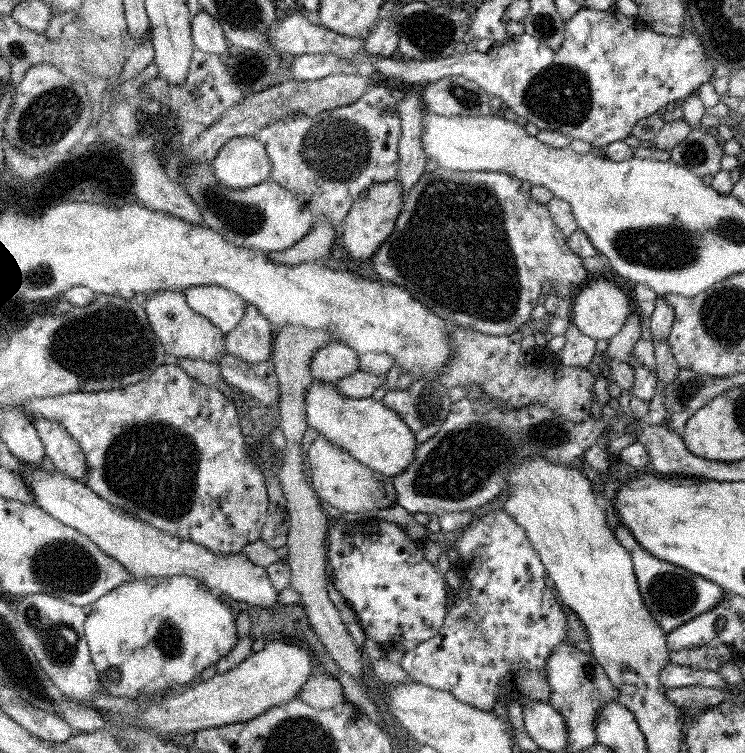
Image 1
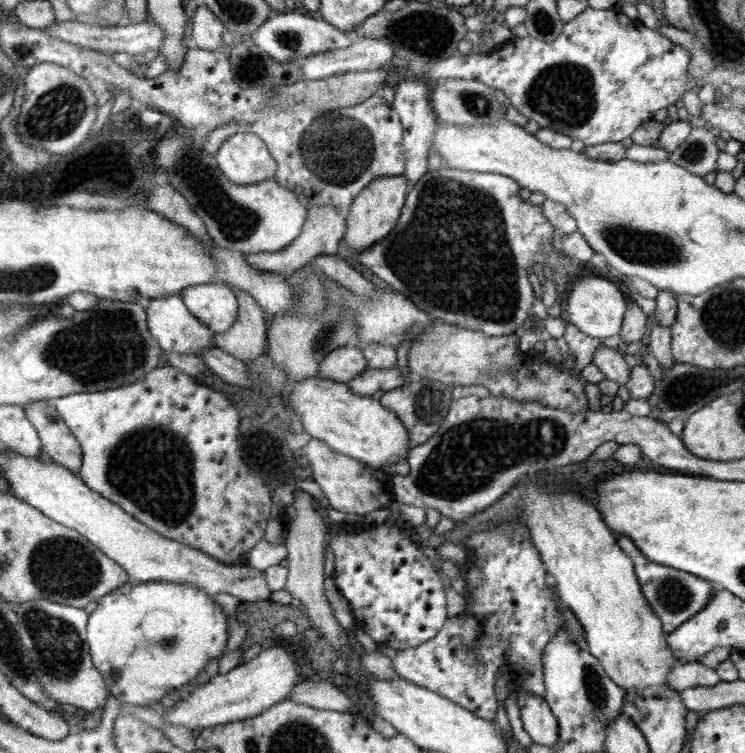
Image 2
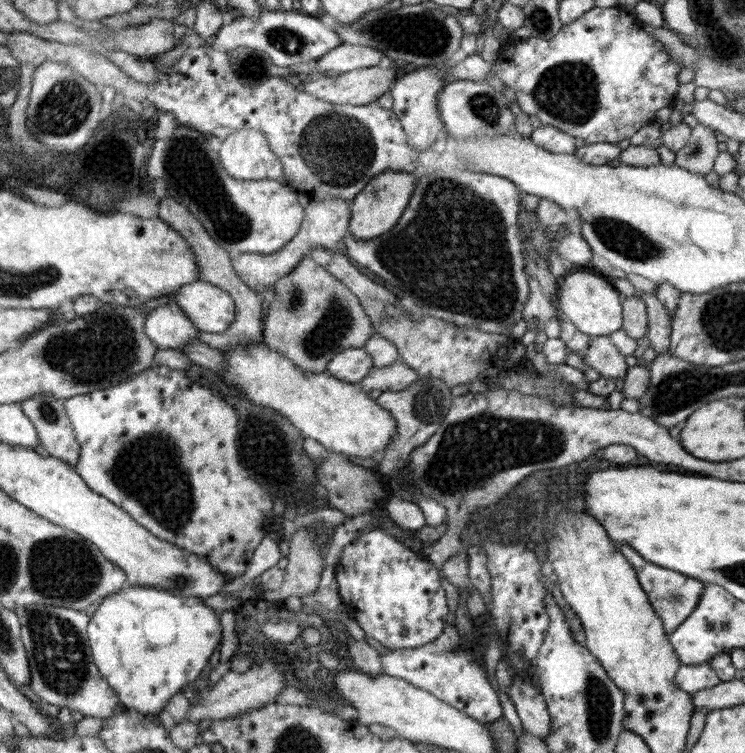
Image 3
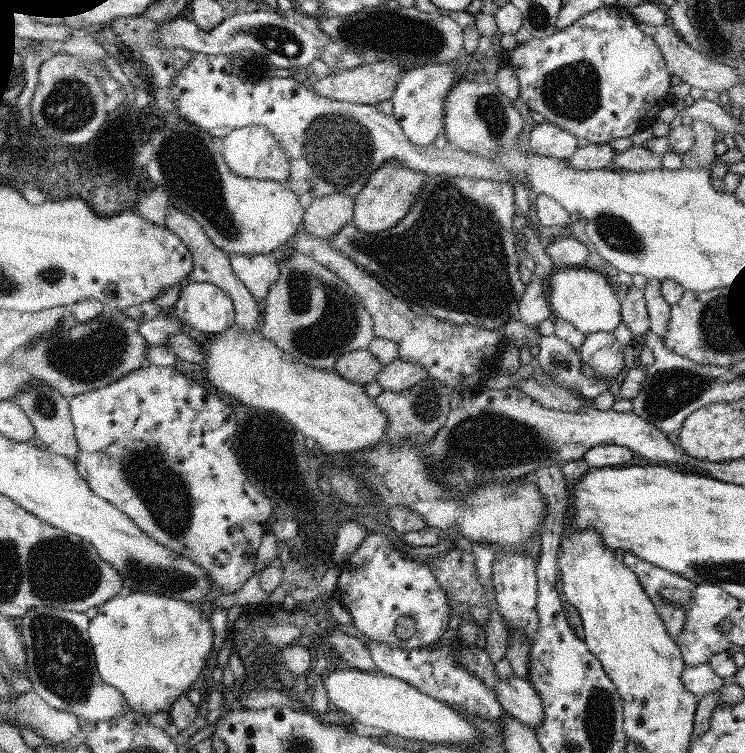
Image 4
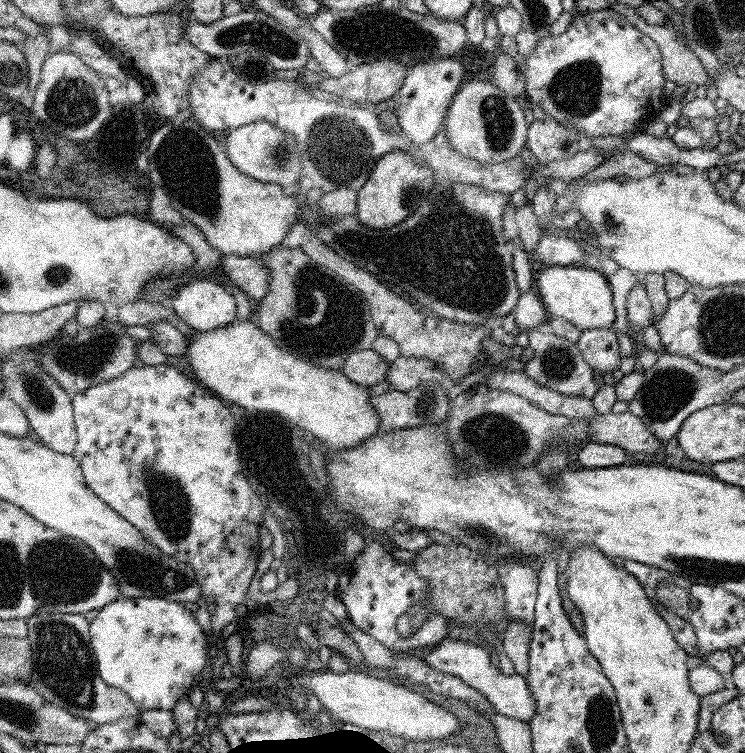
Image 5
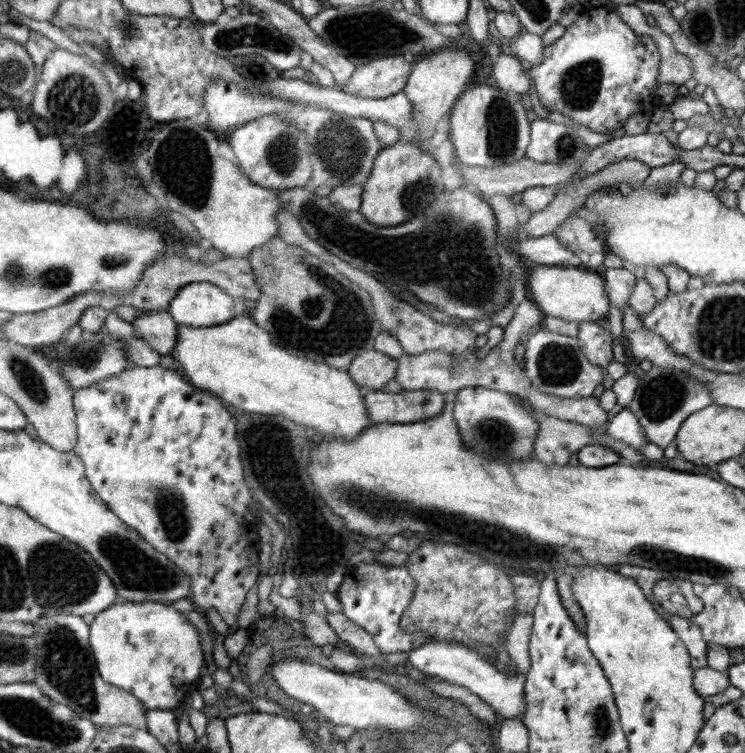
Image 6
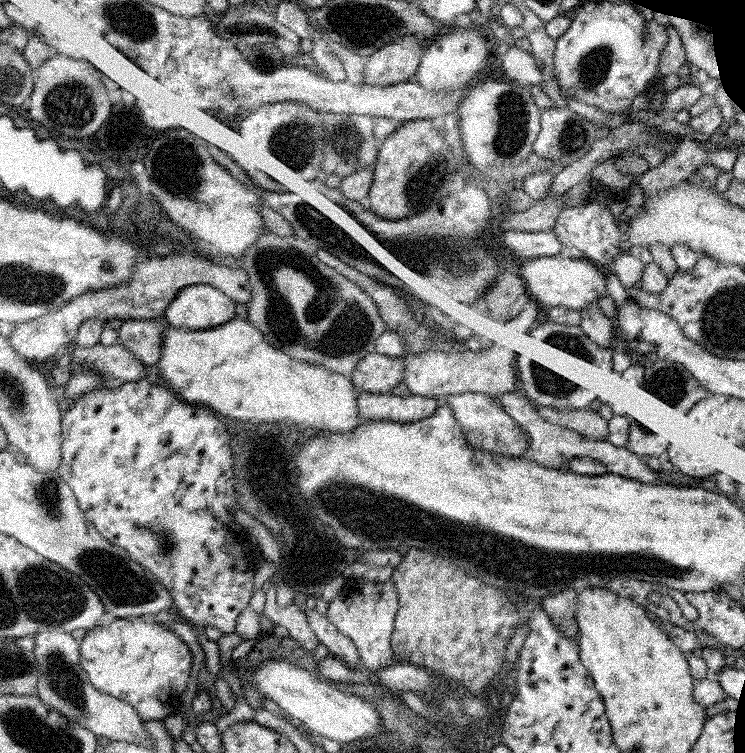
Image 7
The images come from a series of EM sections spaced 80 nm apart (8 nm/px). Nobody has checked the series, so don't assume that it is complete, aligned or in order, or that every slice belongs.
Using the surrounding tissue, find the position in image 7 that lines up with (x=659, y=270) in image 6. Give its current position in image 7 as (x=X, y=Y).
(x=666, y=258)

